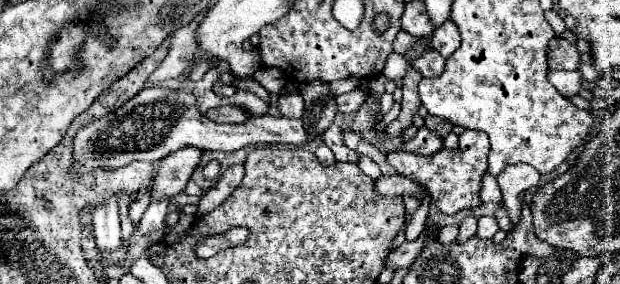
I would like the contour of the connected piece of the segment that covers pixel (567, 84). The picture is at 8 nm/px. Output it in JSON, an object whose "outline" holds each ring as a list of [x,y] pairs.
{"outline":[[[556,70],[556,72],[548,72],[548,82],[562,94],[562,96],[574,96],[578,94],[580,86],[580,72],[566,72],[566,70]]]}

